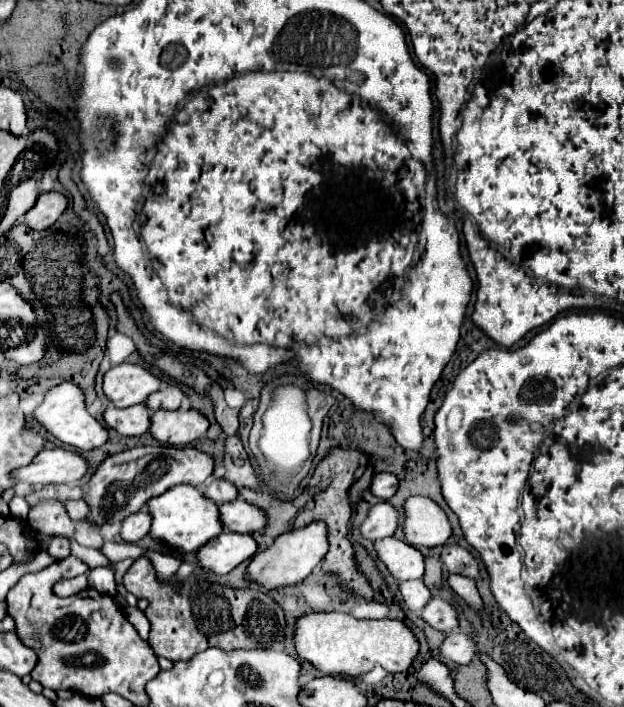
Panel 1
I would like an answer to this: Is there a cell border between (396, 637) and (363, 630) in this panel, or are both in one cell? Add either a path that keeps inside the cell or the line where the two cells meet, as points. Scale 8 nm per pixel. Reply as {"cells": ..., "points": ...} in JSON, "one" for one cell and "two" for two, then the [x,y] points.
{"cells":"one","points":[[379,638]]}

